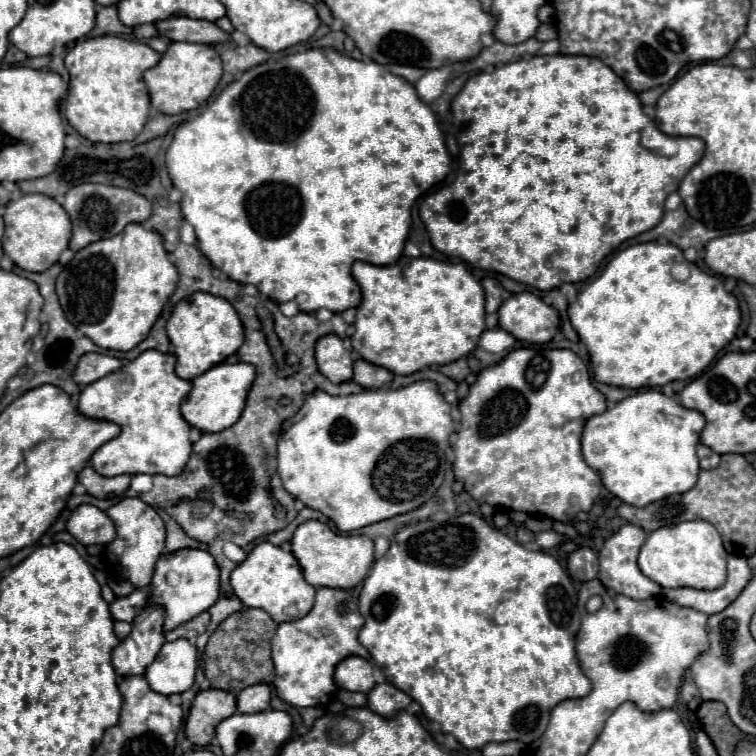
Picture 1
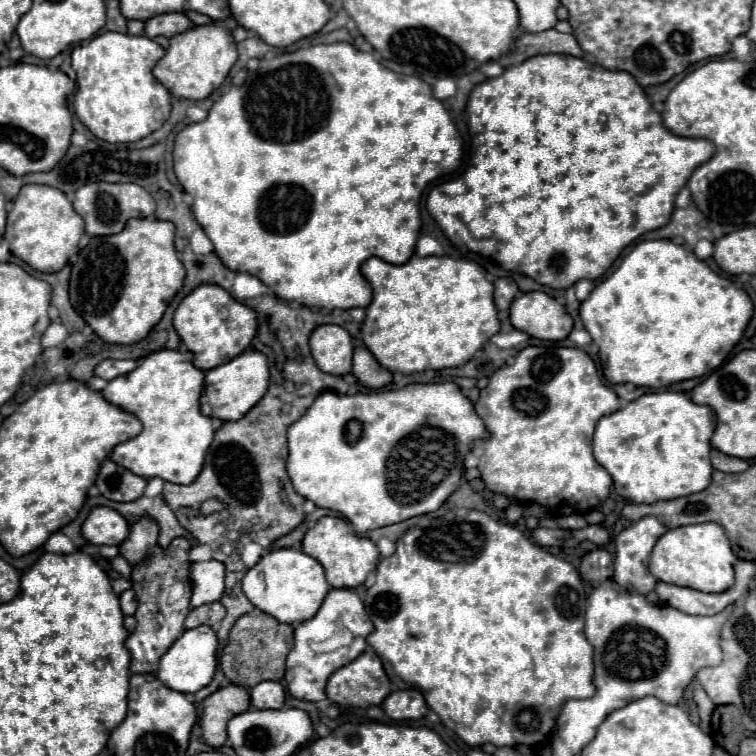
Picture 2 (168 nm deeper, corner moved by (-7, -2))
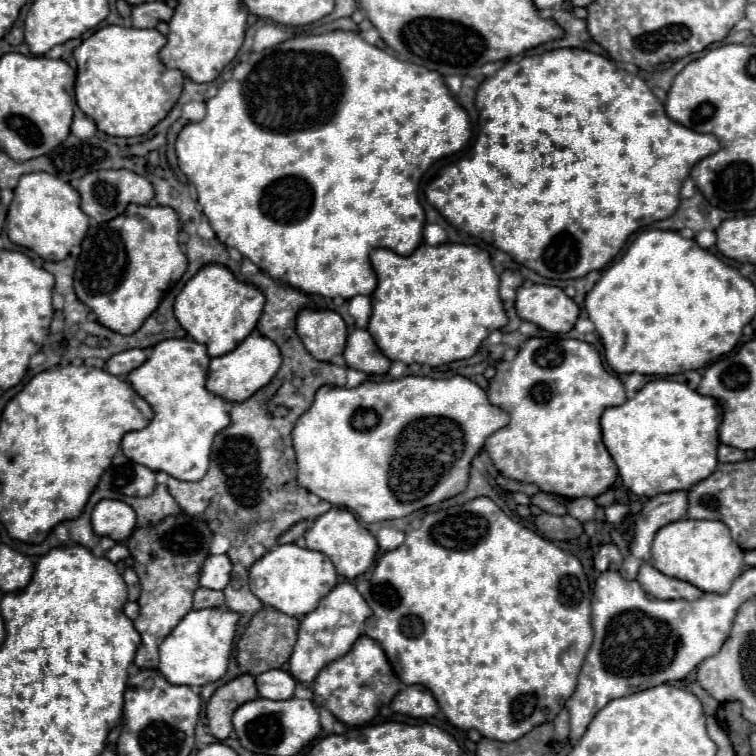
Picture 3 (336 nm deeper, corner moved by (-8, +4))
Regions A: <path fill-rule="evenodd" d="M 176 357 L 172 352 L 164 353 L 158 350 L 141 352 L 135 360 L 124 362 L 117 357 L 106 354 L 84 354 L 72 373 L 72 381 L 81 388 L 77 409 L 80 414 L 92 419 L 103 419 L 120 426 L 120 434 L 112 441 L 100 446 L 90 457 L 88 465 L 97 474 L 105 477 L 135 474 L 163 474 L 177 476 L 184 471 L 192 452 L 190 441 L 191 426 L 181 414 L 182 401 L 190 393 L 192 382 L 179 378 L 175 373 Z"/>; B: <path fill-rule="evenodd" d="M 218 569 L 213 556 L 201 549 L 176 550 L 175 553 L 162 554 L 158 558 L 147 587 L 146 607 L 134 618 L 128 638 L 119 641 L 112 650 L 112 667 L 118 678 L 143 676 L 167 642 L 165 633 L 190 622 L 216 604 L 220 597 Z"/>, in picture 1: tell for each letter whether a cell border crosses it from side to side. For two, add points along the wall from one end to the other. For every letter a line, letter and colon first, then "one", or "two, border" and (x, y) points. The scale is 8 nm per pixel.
A: two, border (124, 364), (102, 377), (81, 388)
B: two, border (147, 603), (152, 603), (162, 608), (161, 629), (164, 633)

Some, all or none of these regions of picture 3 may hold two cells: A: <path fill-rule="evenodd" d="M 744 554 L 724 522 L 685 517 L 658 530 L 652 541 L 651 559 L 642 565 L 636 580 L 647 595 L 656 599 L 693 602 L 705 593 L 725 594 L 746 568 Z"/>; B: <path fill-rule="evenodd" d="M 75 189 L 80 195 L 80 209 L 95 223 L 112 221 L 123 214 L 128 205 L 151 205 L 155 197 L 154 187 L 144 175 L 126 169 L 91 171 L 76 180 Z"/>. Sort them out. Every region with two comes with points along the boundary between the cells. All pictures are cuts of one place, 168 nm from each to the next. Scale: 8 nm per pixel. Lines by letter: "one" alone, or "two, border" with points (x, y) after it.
A: two, border (649, 562), (653, 567), (667, 575), (693, 583), (704, 593)
B: one

